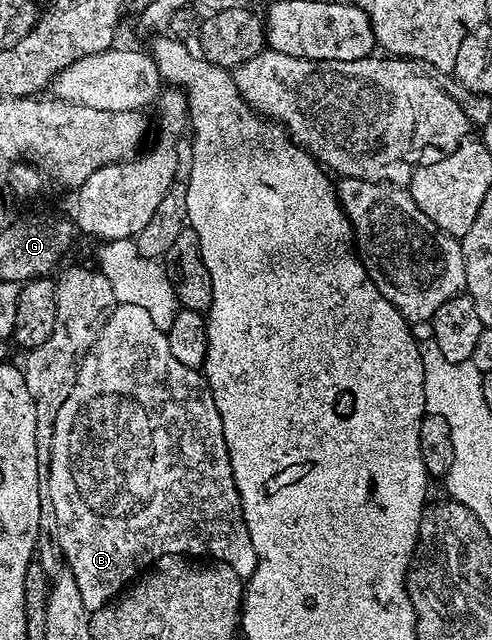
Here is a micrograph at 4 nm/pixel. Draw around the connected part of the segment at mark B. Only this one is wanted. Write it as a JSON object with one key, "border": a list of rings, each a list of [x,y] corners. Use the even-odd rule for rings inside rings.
{"border":[[[120,302],[112,310],[93,348],[79,365],[77,380],[73,384],[73,392],[69,392],[69,400],[65,400],[65,404],[61,404],[61,412],[57,412],[51,459],[45,467],[45,498],[55,519],[59,548],[65,559],[66,569],[77,580],[81,604],[85,604],[88,612],[107,605],[124,587],[134,583],[141,572],[158,563],[161,556],[208,554],[211,557],[208,559],[229,564],[229,568],[233,568],[233,572],[237,572],[237,576],[244,580],[251,578],[257,568],[257,552],[253,548],[253,540],[245,524],[237,484],[233,480],[233,464],[229,460],[229,448],[225,444],[221,412],[217,412],[217,404],[213,400],[211,389],[205,385],[200,371],[185,368],[185,364],[180,364],[174,358],[165,331],[157,328],[152,318],[135,304]]]}

